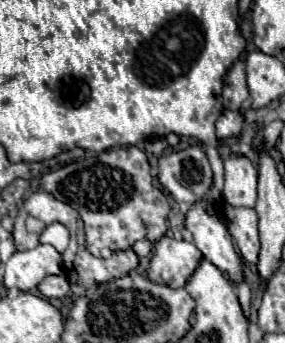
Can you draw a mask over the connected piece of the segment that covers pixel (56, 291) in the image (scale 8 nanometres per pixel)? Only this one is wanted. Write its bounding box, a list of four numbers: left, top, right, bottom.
[38,275,68,299]

